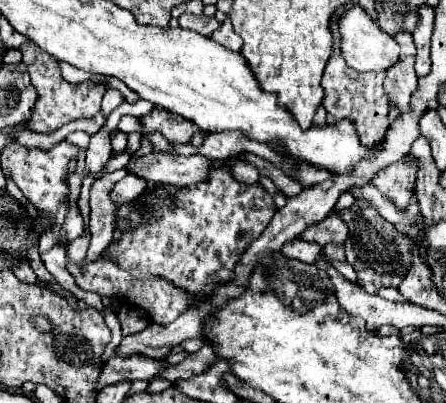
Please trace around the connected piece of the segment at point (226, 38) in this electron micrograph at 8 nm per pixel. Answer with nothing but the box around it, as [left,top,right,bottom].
[209,18,243,50]

